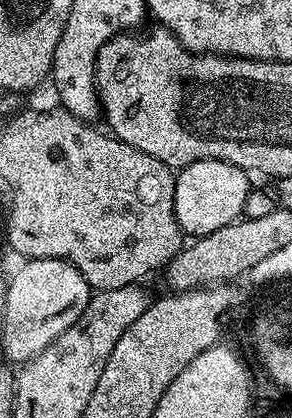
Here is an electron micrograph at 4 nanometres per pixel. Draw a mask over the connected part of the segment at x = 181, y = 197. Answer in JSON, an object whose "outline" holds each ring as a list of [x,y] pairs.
{"outline":[[[200,159],[191,165],[180,168],[176,172],[175,181],[175,217],[182,232],[189,237],[200,237],[207,233],[215,233],[215,229],[223,229],[223,225],[231,225],[242,218],[247,201],[247,193],[251,190],[250,172],[242,167],[231,165],[227,161]]]}

